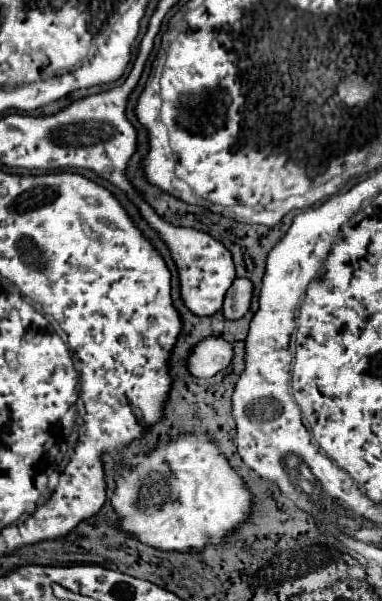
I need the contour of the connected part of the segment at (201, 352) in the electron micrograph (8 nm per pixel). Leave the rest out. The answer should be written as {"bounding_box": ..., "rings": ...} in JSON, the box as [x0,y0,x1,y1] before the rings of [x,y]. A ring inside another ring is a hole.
{"bounding_box":[188,336,234,378],"rings":[[[218,336],[202,338],[188,356],[188,370],[196,378],[212,378],[234,358],[234,346]]]}

